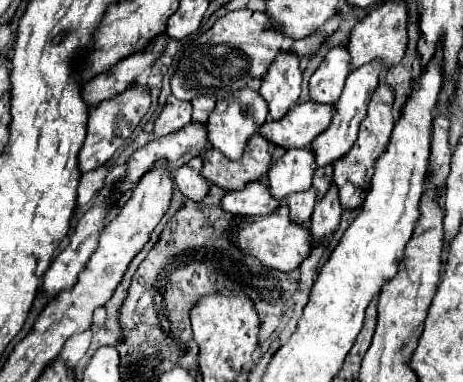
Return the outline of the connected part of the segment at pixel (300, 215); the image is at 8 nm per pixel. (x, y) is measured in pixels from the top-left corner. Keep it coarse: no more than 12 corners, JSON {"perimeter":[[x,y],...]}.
{"perimeter":[[308,189],[286,199],[290,221],[308,225],[316,191]]}

